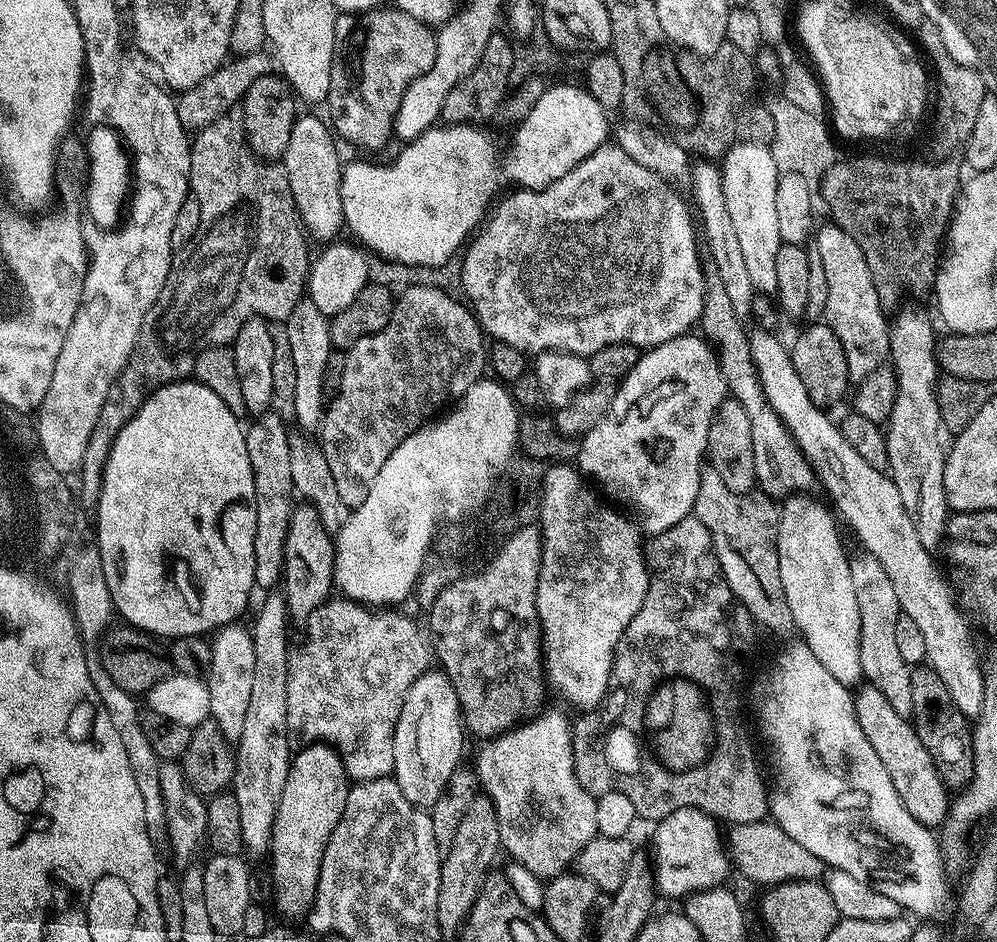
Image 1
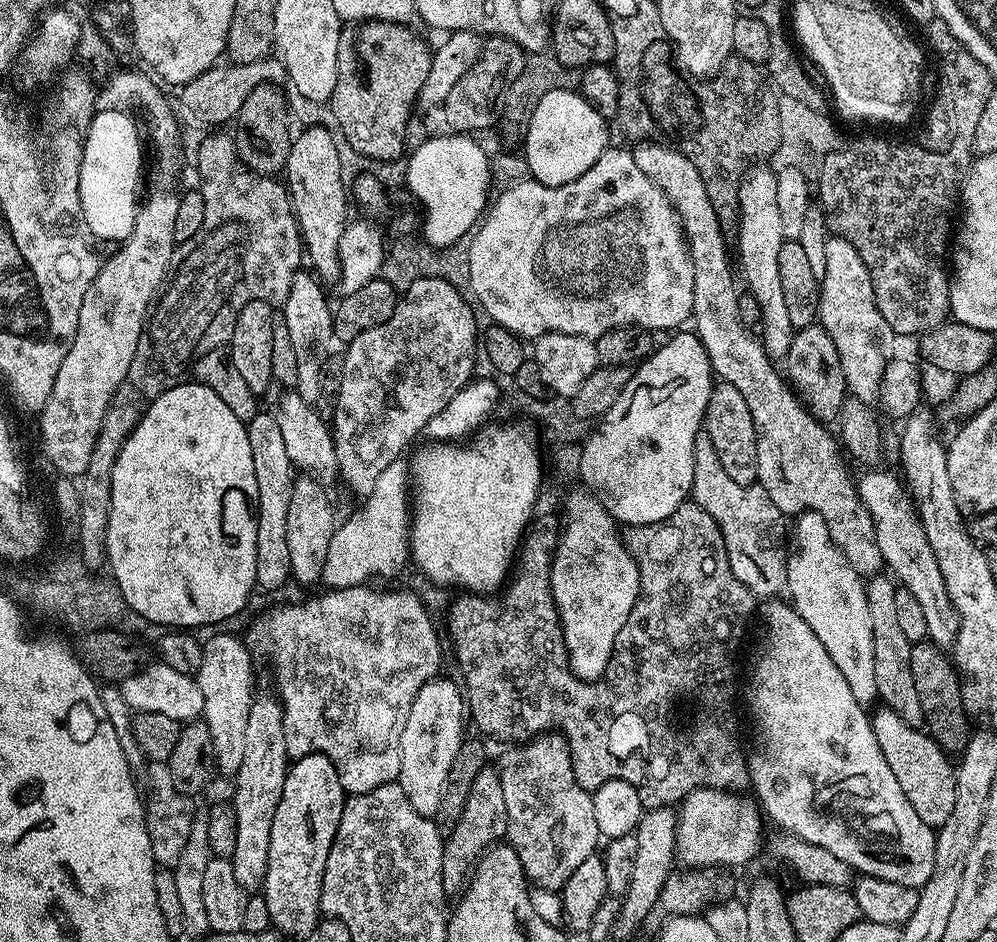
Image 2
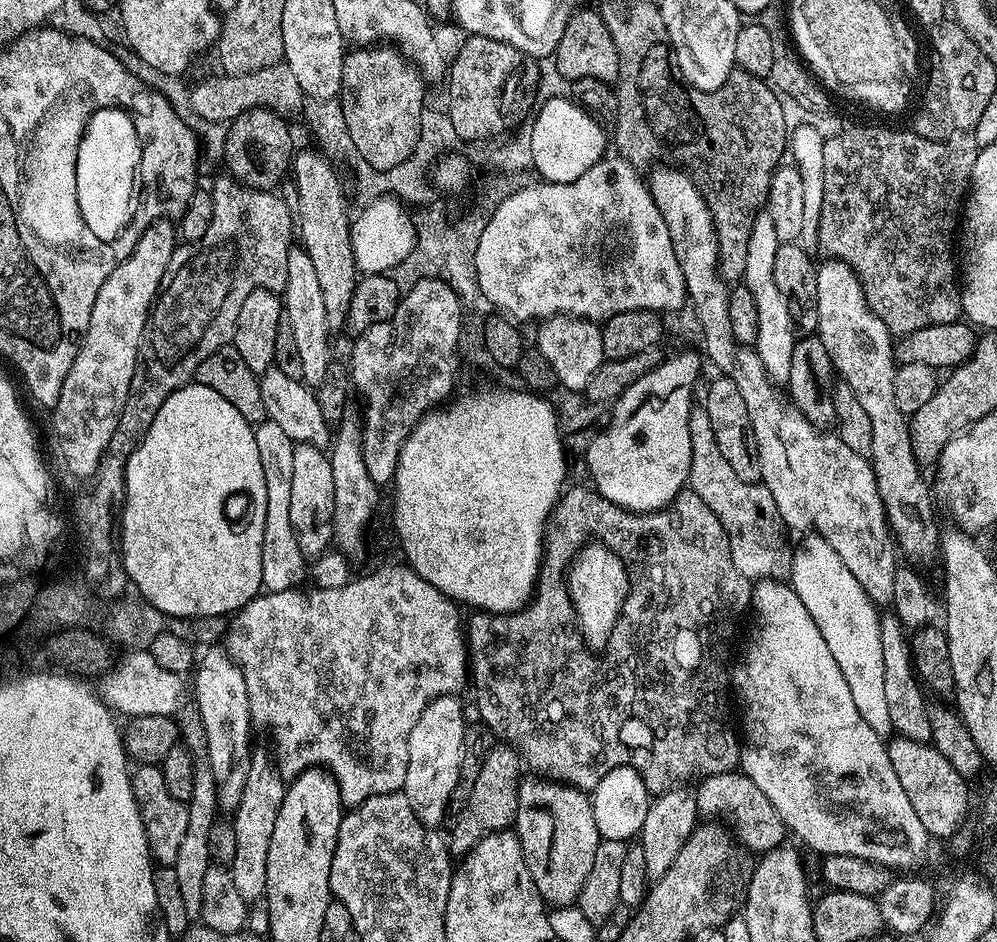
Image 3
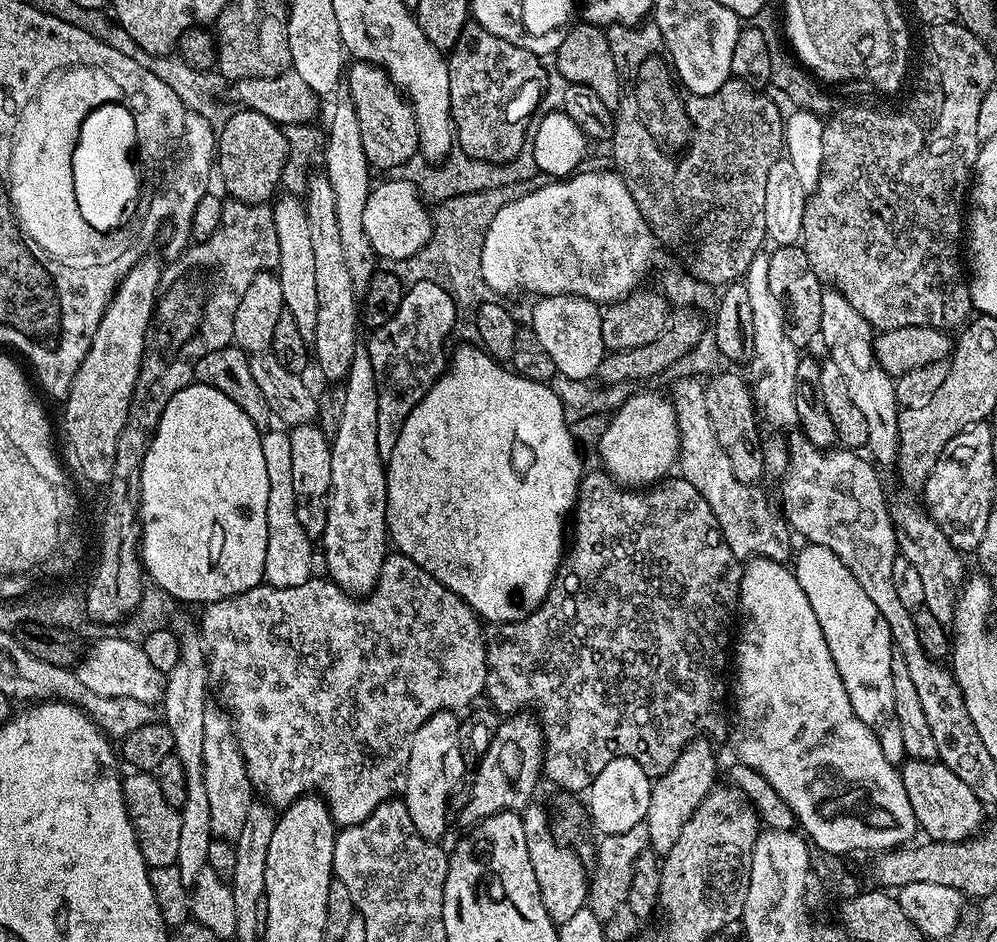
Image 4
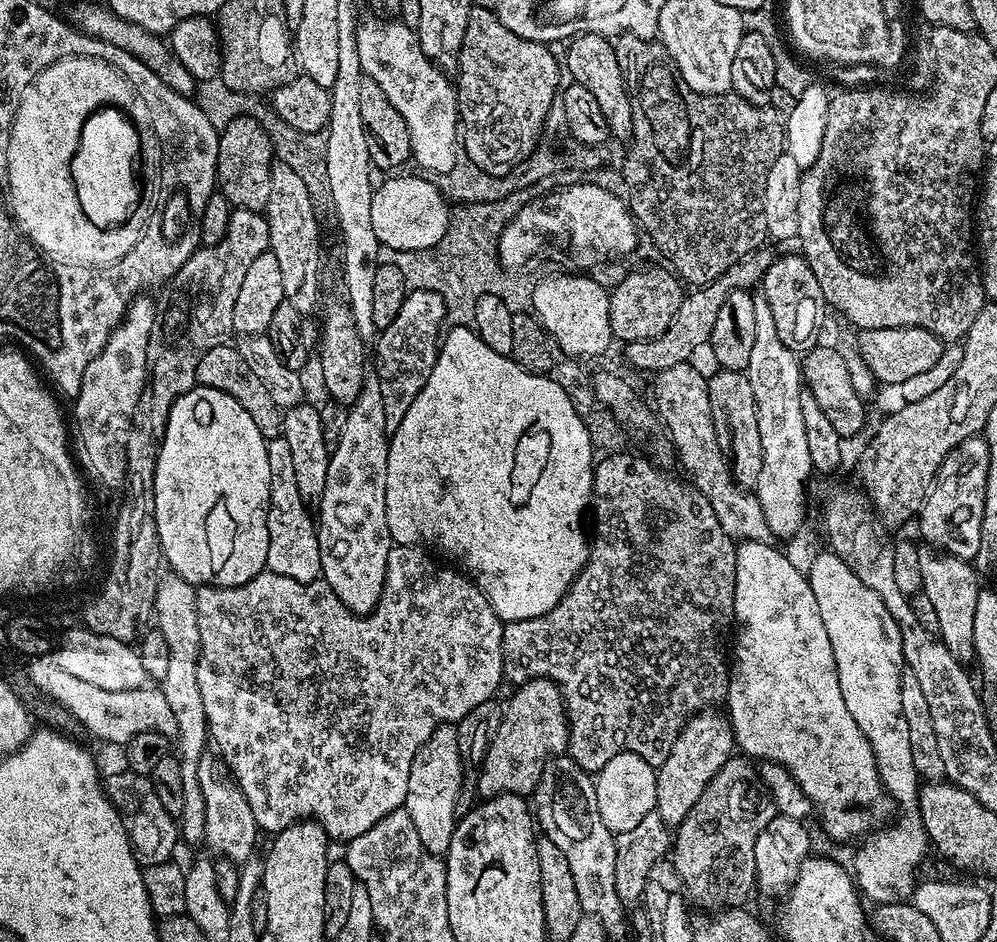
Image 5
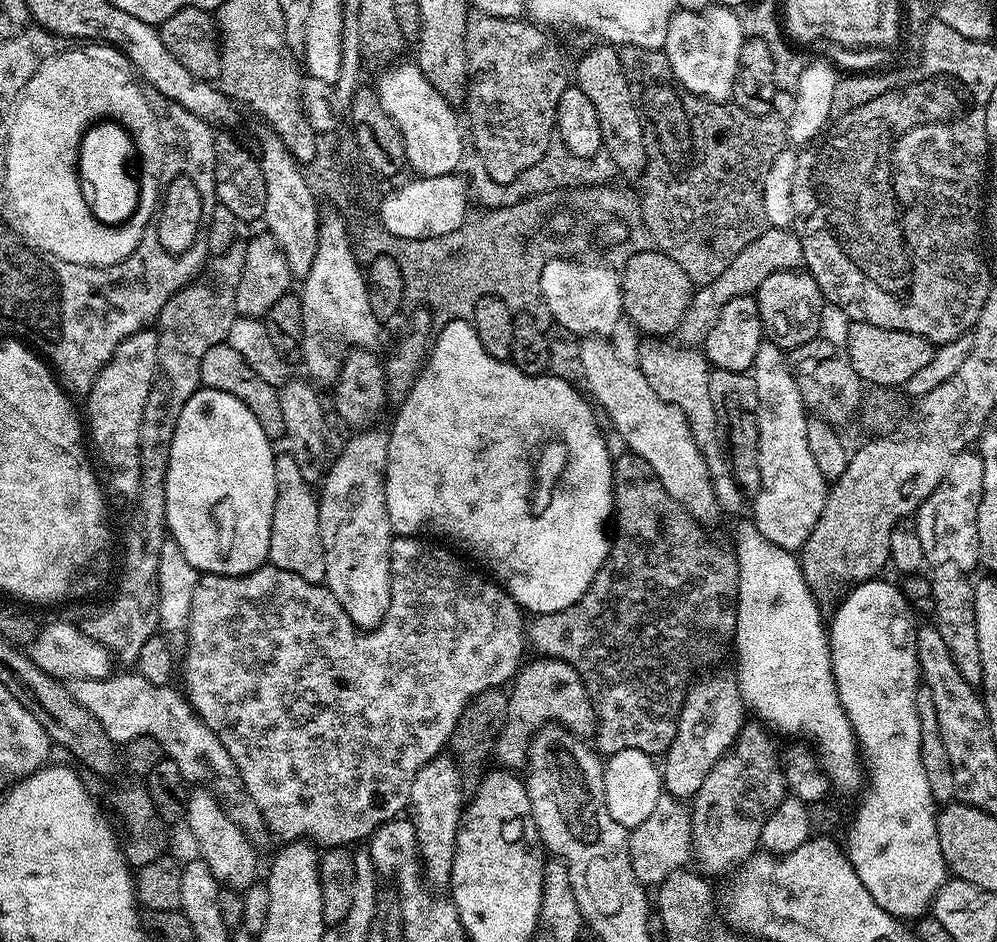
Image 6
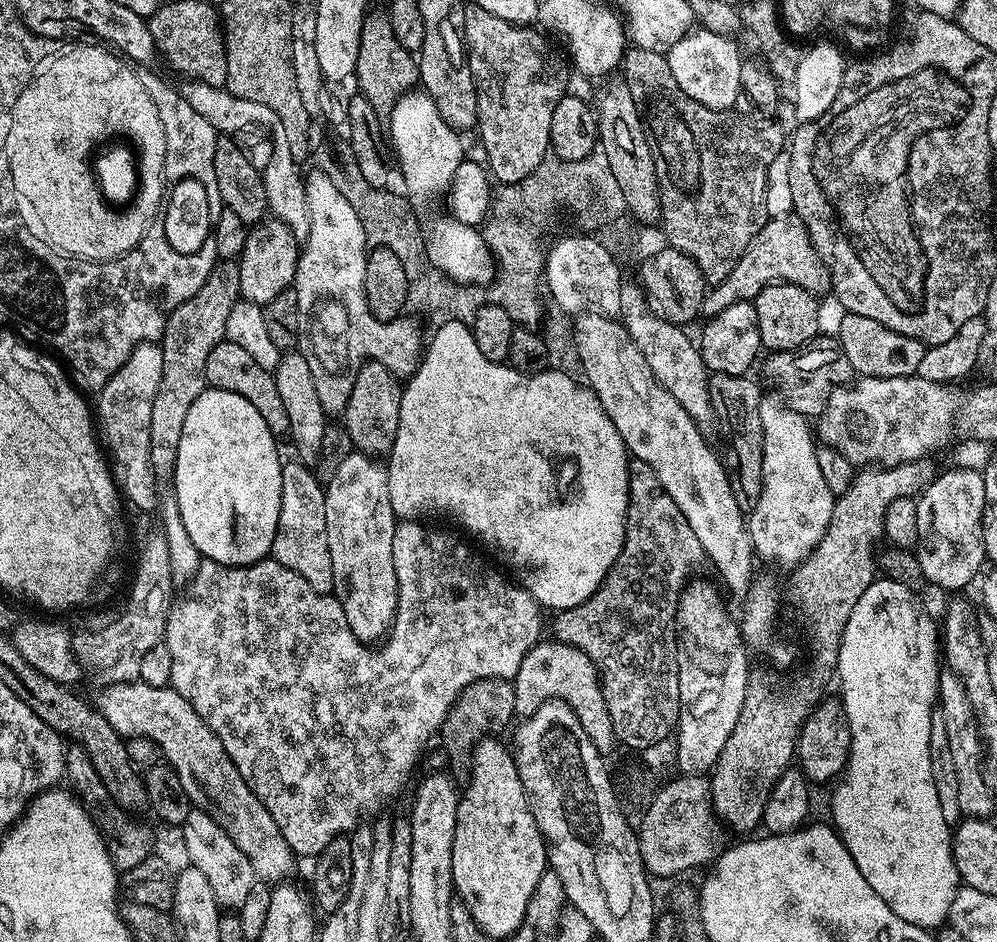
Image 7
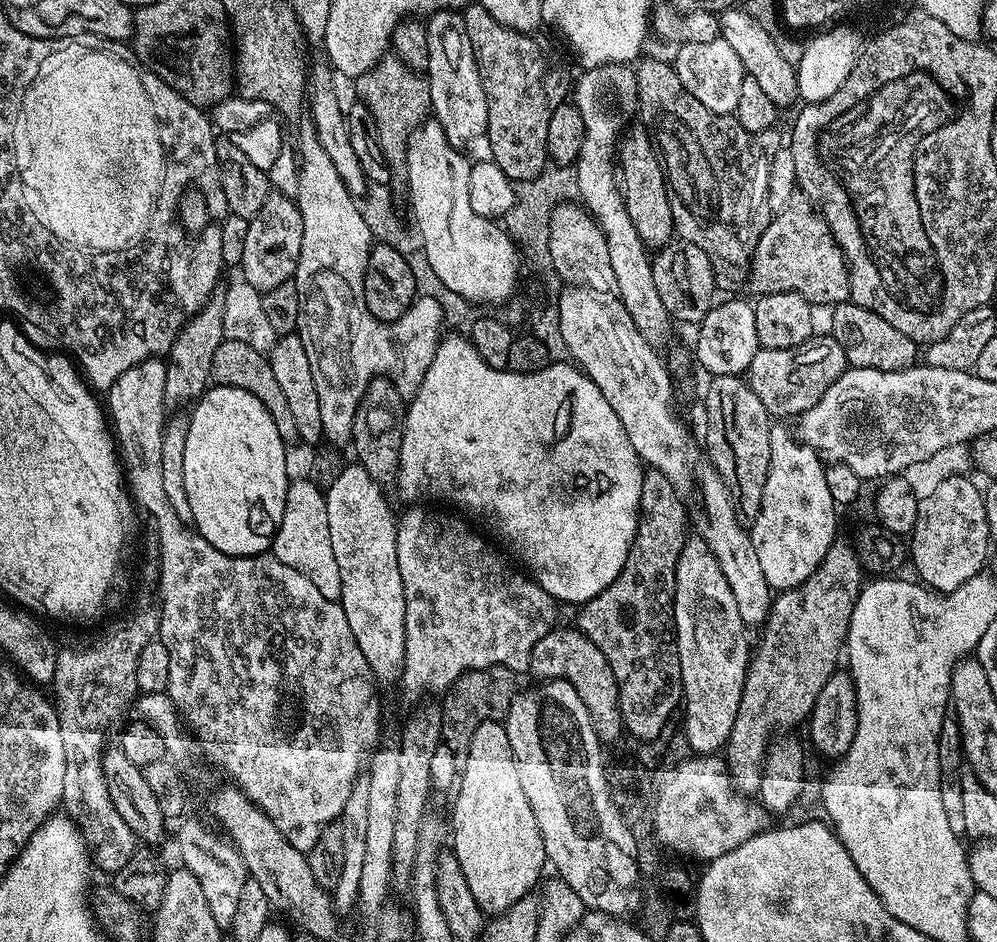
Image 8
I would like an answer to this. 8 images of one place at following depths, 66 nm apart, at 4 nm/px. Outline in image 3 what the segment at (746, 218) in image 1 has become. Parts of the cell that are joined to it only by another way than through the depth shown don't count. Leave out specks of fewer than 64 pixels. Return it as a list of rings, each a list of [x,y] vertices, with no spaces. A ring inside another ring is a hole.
[[[766,210],[761,211],[750,230],[750,246],[746,246],[746,270],[742,284],[750,290],[758,309],[758,338],[754,345],[758,358],[762,358],[762,366],[772,383],[784,386],[790,378],[790,358],[794,354],[798,336],[790,318],[790,306],[786,306],[786,298],[782,298],[778,282],[774,282],[774,257],[778,255],[780,244],[778,234],[774,234],[774,218],[770,218]]]

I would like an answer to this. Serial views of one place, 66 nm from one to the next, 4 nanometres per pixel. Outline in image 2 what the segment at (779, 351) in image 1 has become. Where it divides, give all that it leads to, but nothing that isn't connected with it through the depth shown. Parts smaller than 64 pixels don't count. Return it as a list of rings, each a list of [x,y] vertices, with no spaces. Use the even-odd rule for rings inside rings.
[[[868,470],[860,480],[857,479],[857,492],[861,502],[866,506],[871,520],[875,524],[875,540],[878,542],[885,567],[894,572],[893,577],[914,595],[918,606],[922,609],[923,618],[926,619],[927,639],[942,649],[949,649],[955,643],[960,616],[954,610],[946,591],[945,578],[938,567],[930,542],[922,530],[919,517],[916,515],[911,503],[901,493],[904,490],[899,477],[894,477],[880,470]]]

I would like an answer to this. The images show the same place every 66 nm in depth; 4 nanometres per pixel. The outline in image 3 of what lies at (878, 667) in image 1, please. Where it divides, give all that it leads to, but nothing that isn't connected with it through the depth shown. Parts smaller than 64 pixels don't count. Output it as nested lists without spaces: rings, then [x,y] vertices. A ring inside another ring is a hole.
[[[894,614],[881,615],[880,629],[882,630],[882,683],[895,735],[905,736],[914,742],[929,743],[932,738],[932,727],[928,717],[930,704],[929,701],[924,701],[925,689],[917,677],[916,669],[912,666],[909,635]]]

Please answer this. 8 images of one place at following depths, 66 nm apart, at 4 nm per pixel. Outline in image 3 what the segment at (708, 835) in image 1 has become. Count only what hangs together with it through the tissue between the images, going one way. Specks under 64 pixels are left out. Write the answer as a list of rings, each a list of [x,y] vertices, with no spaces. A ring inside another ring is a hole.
[[[737,770],[705,776],[699,784],[700,788],[695,789],[697,813],[704,818],[720,818],[720,815],[724,815],[725,821],[733,820],[731,831],[749,853],[763,854],[785,843],[786,829],[782,818],[774,806],[770,806],[766,794],[762,794],[762,790],[758,790],[758,786],[754,786],[752,779],[743,772]]]

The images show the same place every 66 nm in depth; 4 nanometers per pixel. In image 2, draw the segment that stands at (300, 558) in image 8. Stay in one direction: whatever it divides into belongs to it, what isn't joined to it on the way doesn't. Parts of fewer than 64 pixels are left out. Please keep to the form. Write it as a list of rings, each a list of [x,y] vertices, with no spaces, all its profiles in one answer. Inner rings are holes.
[[[257,411],[254,419],[247,421],[246,427],[250,450],[254,454],[254,478],[258,478],[256,582],[265,593],[272,594],[275,588],[289,583],[292,575],[290,549],[286,543],[286,510],[290,510],[290,494],[294,494],[294,482],[298,472],[290,462],[290,454],[286,454],[286,442],[282,438],[282,430],[276,417],[271,411],[268,412]]]

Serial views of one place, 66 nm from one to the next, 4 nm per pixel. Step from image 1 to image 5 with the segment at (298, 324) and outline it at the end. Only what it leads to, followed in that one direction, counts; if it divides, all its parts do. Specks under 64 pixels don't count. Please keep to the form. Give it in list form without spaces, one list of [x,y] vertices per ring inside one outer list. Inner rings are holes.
[[[281,162],[271,172],[269,201],[264,211],[270,230],[269,251],[281,267],[282,290],[288,303],[308,316],[320,296],[320,229],[322,224],[312,210],[310,195],[299,175]]]

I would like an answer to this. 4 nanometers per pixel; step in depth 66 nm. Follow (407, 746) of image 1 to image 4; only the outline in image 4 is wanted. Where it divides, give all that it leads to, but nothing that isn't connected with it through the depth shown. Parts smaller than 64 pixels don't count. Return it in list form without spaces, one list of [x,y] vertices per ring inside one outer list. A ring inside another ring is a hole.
[[[435,712],[429,720],[422,722],[422,726],[418,726],[410,746],[408,777],[402,799],[406,810],[410,810],[410,822],[414,822],[414,830],[418,830],[418,834],[427,840],[443,841],[444,831],[448,828],[448,799],[451,798],[456,783],[464,776],[466,761],[458,742],[460,721],[461,717],[456,712]]]

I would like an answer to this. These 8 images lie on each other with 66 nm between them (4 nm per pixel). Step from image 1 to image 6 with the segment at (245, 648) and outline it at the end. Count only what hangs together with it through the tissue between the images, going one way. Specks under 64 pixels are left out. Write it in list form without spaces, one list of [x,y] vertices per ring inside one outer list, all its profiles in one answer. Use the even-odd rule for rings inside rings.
[[[196,790],[189,795],[186,825],[196,839],[199,859],[210,866],[210,874],[221,886],[245,890],[258,880],[256,875],[256,848],[248,833],[232,821],[219,800],[210,790]]]

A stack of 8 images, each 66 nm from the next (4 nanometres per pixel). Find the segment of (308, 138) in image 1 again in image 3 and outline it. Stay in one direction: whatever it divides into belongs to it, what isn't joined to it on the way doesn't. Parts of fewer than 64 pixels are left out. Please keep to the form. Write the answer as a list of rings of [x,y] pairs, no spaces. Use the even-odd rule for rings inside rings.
[[[312,146],[297,151],[290,165],[290,180],[296,183],[294,216],[298,221],[298,240],[314,262],[323,305],[326,306],[326,322],[332,330],[343,329],[347,325],[350,298],[358,279],[354,251],[351,249],[348,200],[344,197],[344,188],[336,170],[337,165]]]

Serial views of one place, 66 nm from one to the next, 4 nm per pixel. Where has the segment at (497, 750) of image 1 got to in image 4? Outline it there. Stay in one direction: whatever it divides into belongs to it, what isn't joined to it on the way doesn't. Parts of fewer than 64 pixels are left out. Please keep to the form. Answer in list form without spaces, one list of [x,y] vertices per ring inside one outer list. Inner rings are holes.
[[[532,802],[523,809],[522,815],[526,830],[526,850],[530,850],[530,862],[534,866],[534,878],[538,878],[546,914],[550,914],[556,925],[562,925],[569,918],[574,918],[574,914],[578,914],[578,910],[582,910],[588,903],[589,869],[584,869],[574,849],[556,841],[557,833],[550,827],[550,812]]]

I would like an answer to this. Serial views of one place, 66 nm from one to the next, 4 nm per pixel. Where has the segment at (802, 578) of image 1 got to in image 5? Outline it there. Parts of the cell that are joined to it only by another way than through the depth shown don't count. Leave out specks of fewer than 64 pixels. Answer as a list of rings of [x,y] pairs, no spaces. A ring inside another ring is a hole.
[[[825,550],[818,553],[812,565],[806,568],[806,575],[810,590],[814,590],[814,598],[818,598],[818,614],[822,614],[826,634],[830,634],[830,646],[834,650],[838,670],[838,686],[842,686],[846,710],[850,710],[854,722],[858,722],[858,730],[866,734],[874,750],[884,791],[899,808],[895,819],[871,833],[857,850],[854,879],[857,889],[867,899],[869,896],[873,905],[898,904],[907,901],[915,892],[918,883],[916,871],[924,855],[930,852],[928,835],[918,807],[922,780],[914,770],[910,730],[906,728],[906,718],[902,714],[900,687],[906,665],[900,633],[882,598],[867,588],[835,552]]]

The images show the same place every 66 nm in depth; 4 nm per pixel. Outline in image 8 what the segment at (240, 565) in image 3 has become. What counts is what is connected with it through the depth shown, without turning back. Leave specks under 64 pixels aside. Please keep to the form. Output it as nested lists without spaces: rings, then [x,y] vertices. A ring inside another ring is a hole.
[[[212,386],[195,401],[195,404],[196,409],[187,417],[188,433],[186,434],[185,458],[183,459],[187,501],[190,502],[190,508],[193,510],[191,523],[194,525],[195,531],[199,532],[202,538],[206,538],[206,542],[210,542],[210,546],[214,546],[214,550],[222,550],[222,554],[259,556],[267,553],[272,547],[272,538],[276,535],[278,526],[282,522],[282,510],[286,510],[286,494],[290,483],[290,475],[288,476],[289,449],[282,442],[282,438],[278,438],[278,430],[274,427],[274,418],[270,418],[270,414],[266,414],[266,406],[262,406],[262,402],[258,402],[258,398],[254,398],[254,394],[250,394],[246,390]]]

